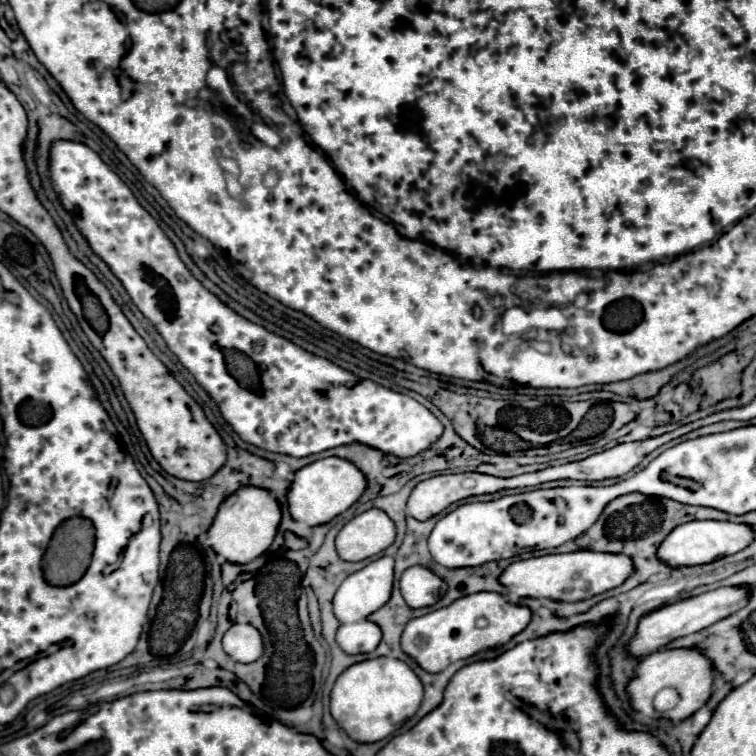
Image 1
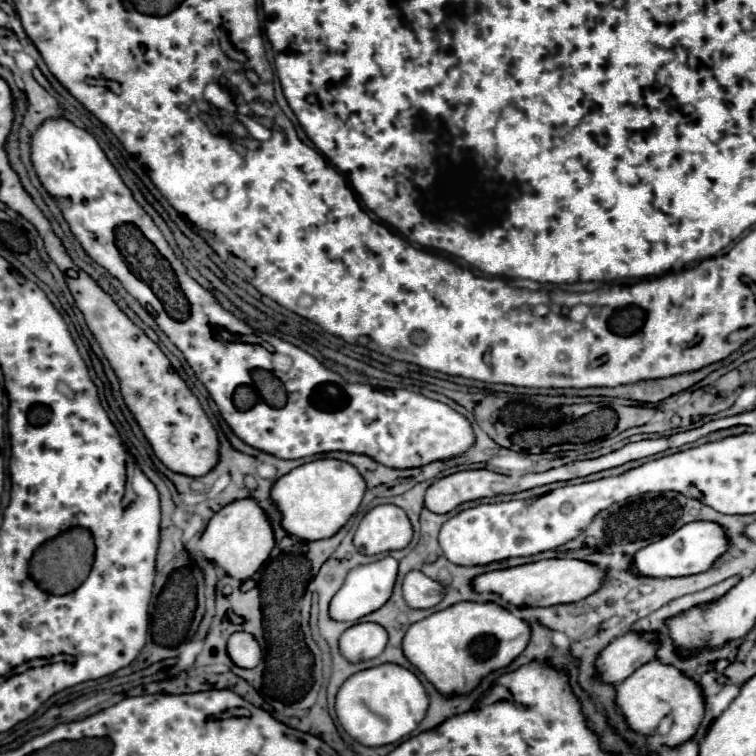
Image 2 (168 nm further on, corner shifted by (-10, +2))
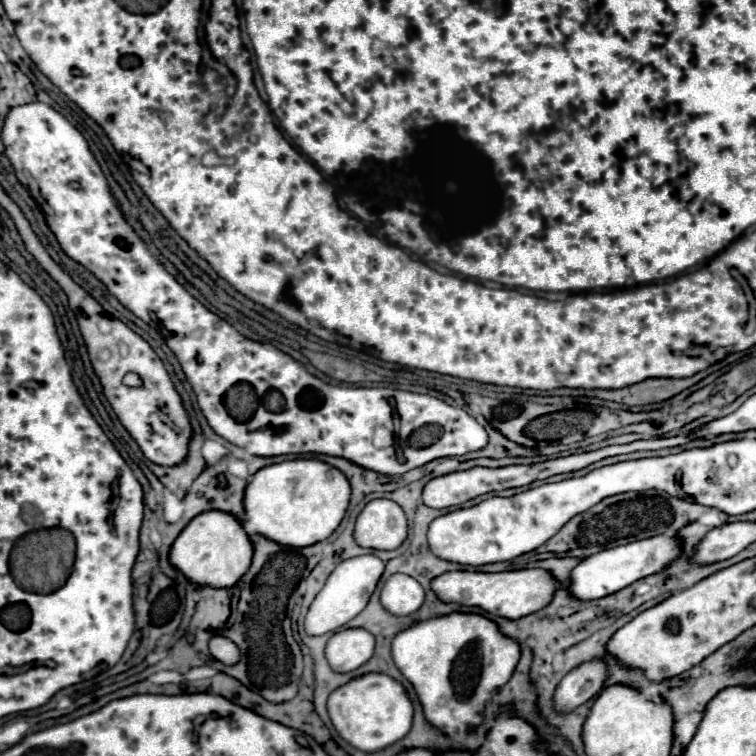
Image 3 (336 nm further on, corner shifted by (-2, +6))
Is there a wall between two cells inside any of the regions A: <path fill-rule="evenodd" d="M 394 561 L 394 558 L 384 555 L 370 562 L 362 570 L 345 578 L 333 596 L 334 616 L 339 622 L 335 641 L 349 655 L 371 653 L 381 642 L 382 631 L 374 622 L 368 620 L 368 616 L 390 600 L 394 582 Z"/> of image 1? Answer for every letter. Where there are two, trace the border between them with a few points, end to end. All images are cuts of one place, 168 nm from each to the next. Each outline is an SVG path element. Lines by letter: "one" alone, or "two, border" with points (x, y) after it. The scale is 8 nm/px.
A: two, border (367, 619), (364, 618), (339, 625)

